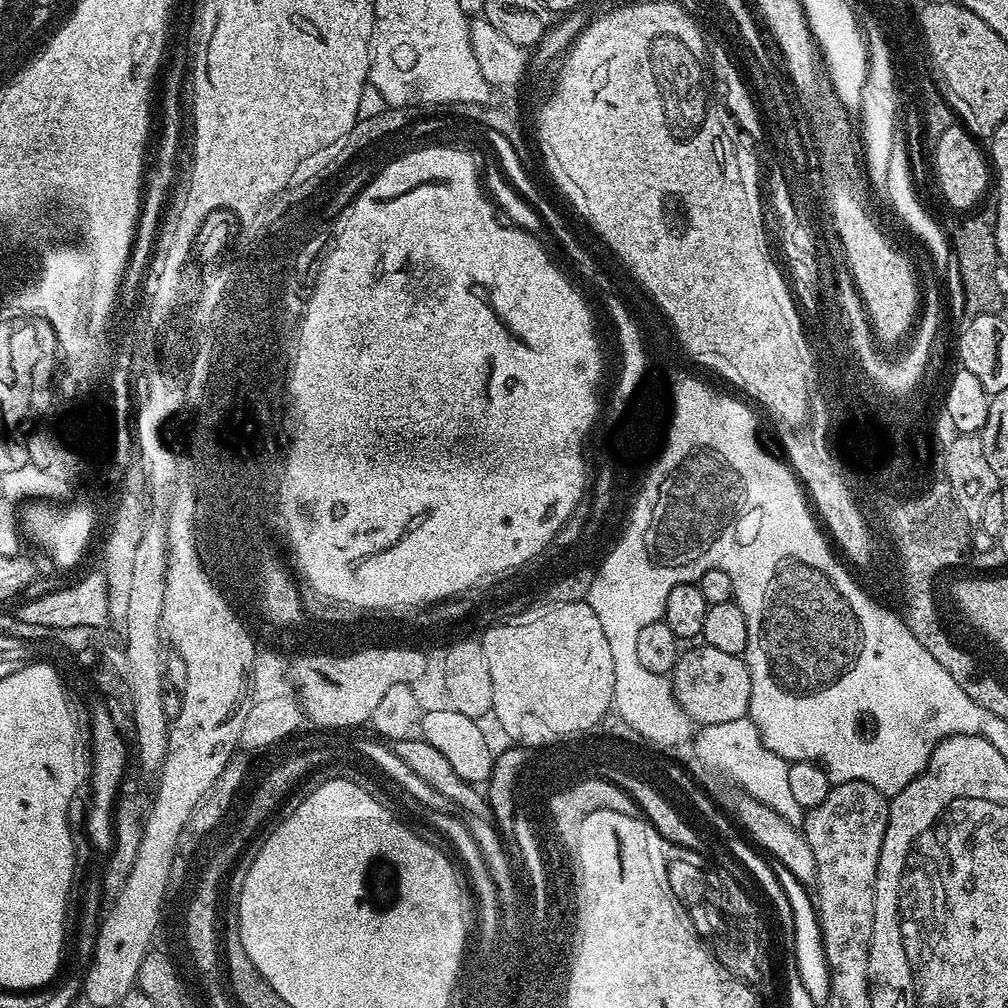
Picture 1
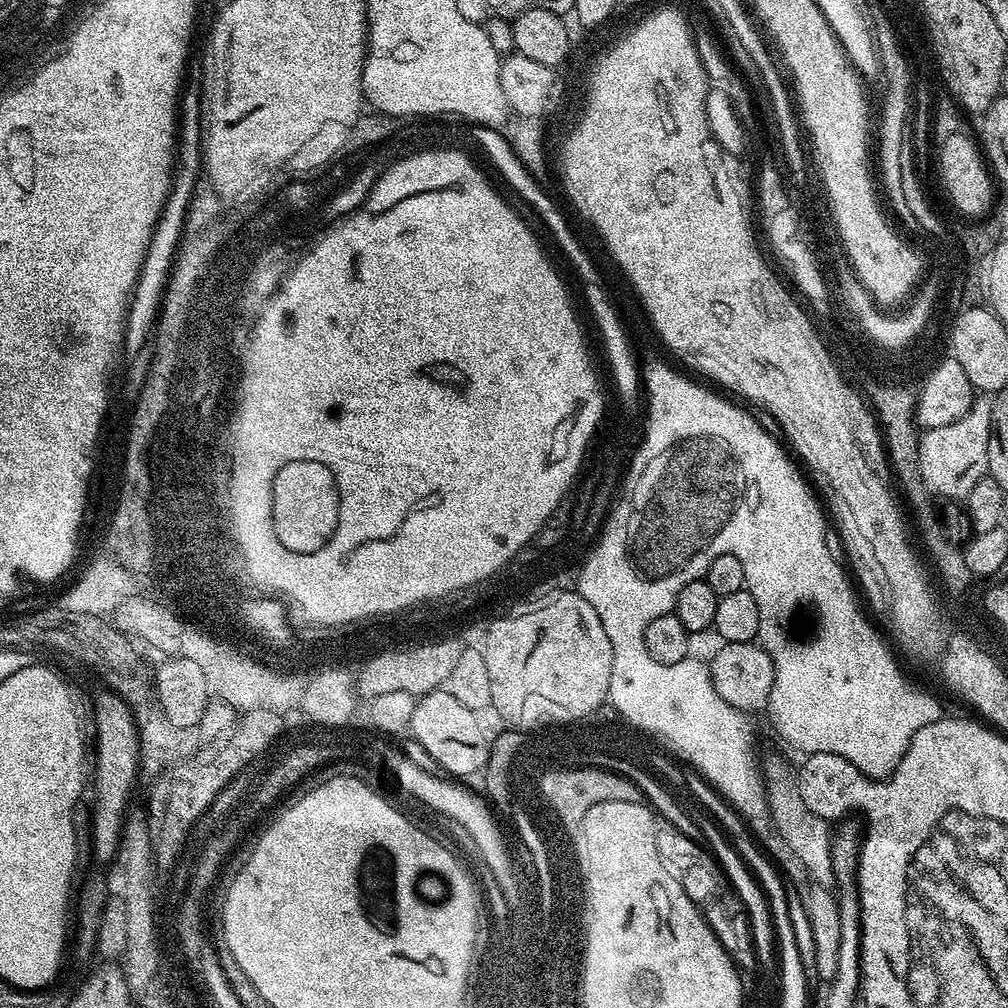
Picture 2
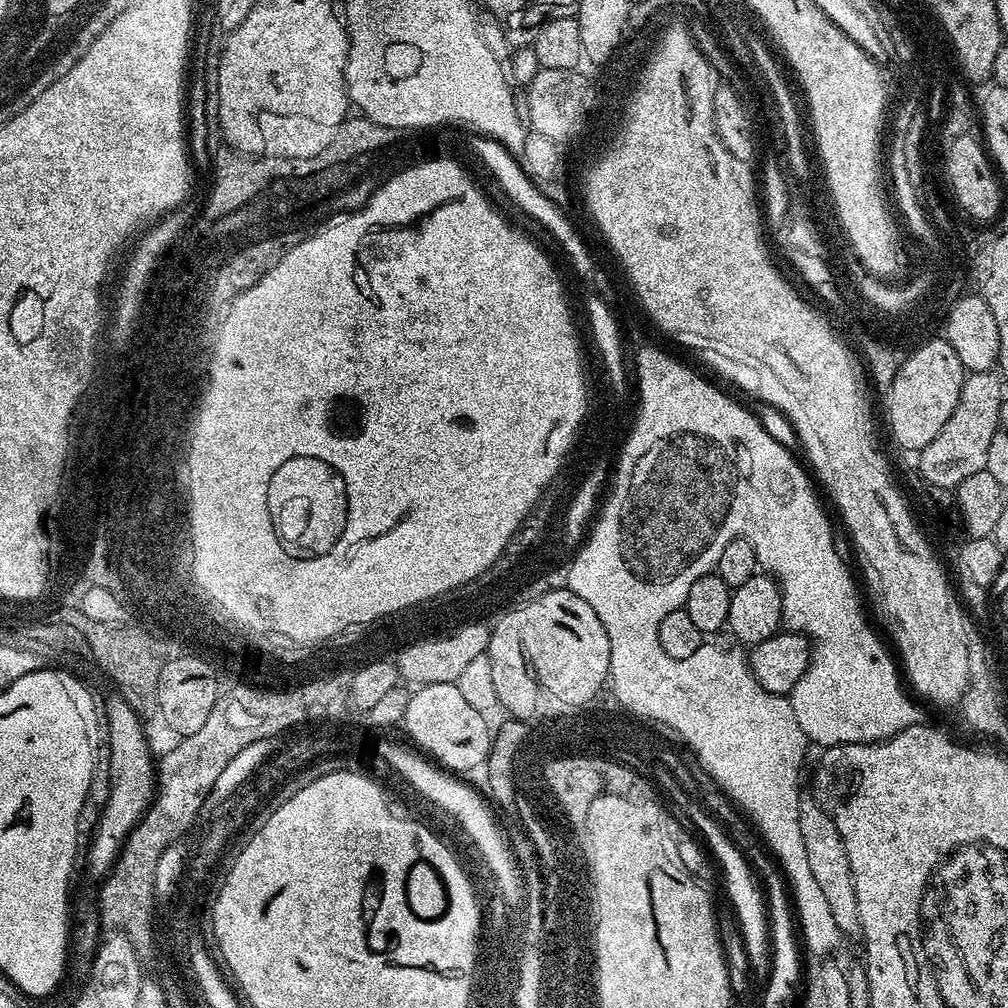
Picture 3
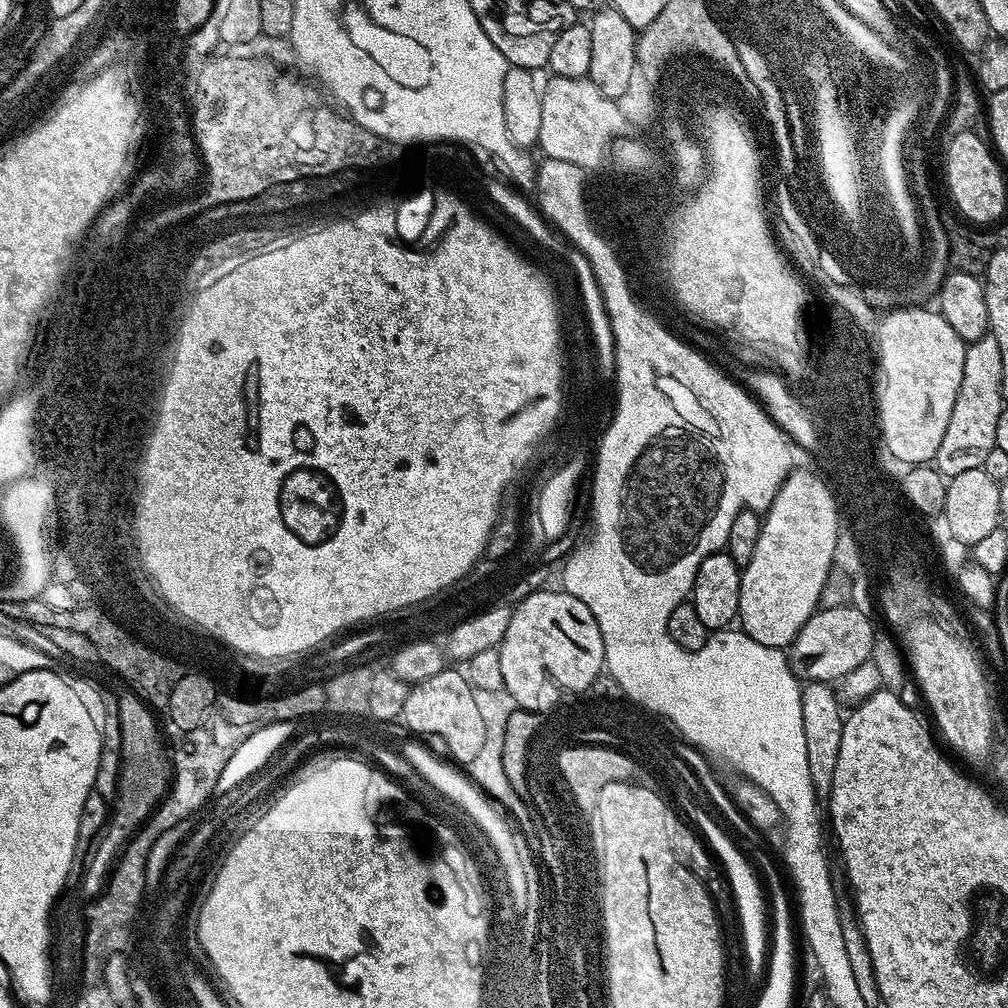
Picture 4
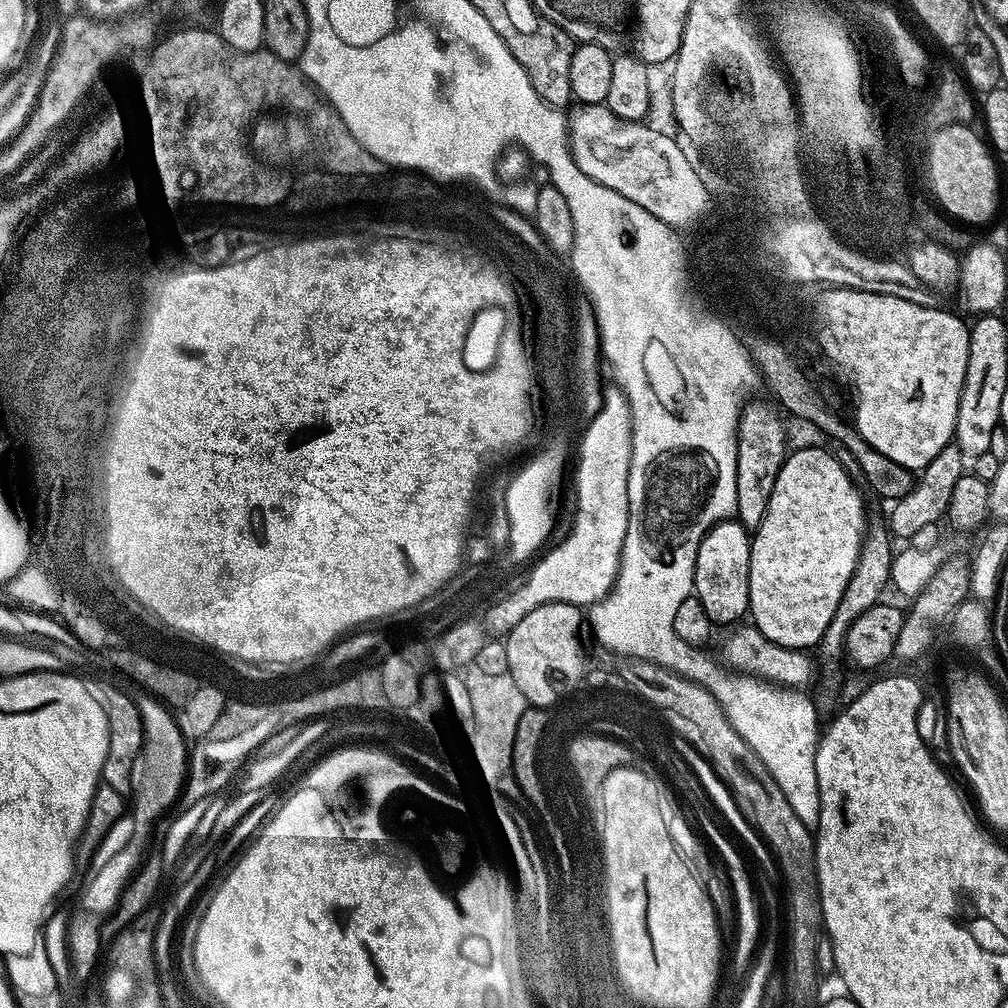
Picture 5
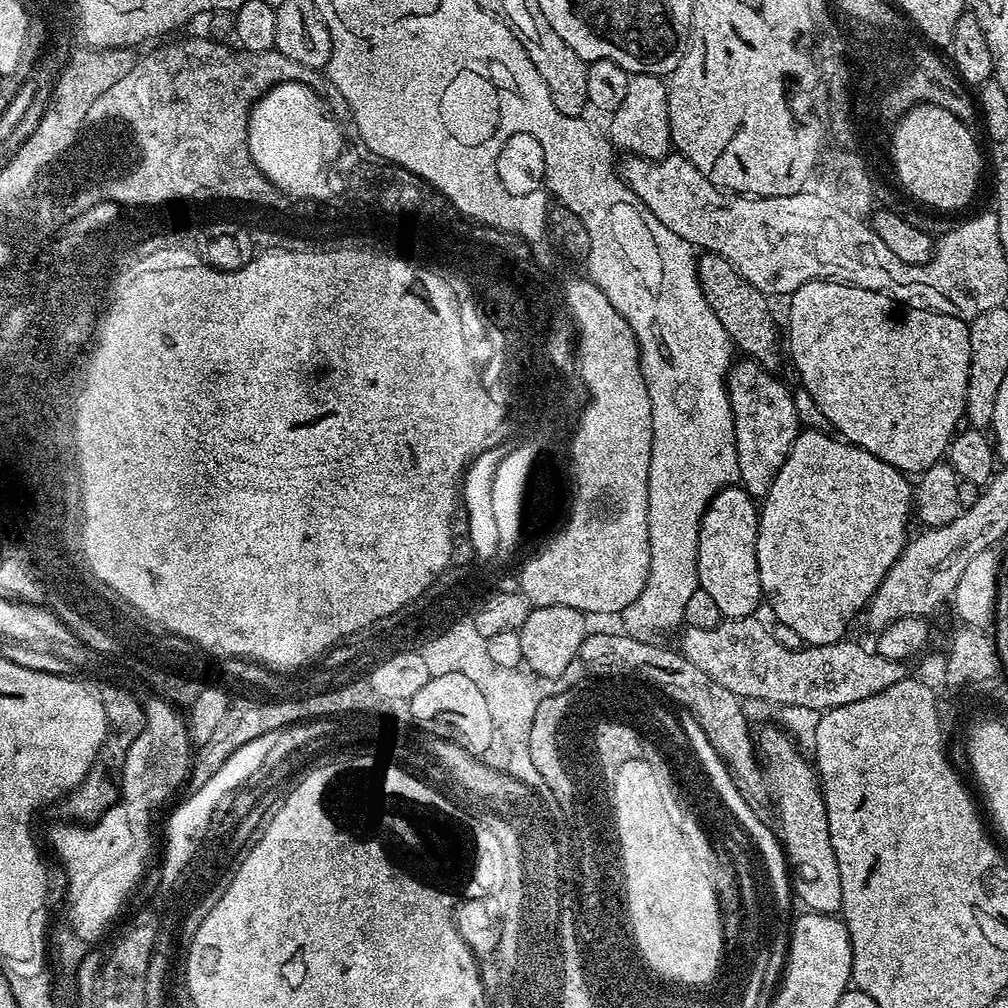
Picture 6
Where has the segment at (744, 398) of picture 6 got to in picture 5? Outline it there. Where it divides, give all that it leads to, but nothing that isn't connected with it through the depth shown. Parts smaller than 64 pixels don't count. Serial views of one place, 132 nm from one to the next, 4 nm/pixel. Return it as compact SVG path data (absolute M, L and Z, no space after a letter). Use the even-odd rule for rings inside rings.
M745 403L740 414L740 425L736 428L736 491L734 493L736 512L734 516L743 528L749 530L756 529L762 522L766 514L766 506L770 502L770 494L774 490L774 482L789 451L784 441L785 423L782 421L781 413L775 407L773 408L768 404Z

